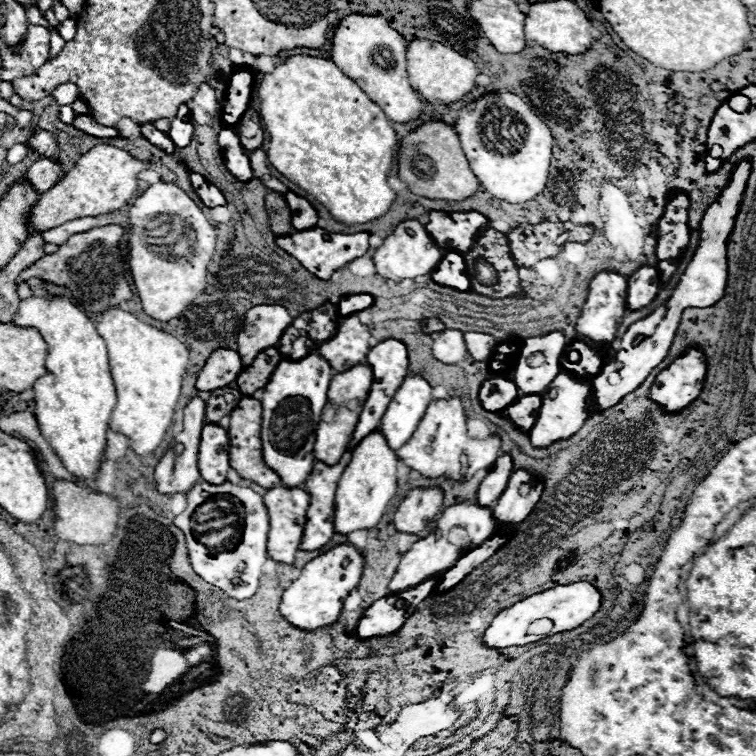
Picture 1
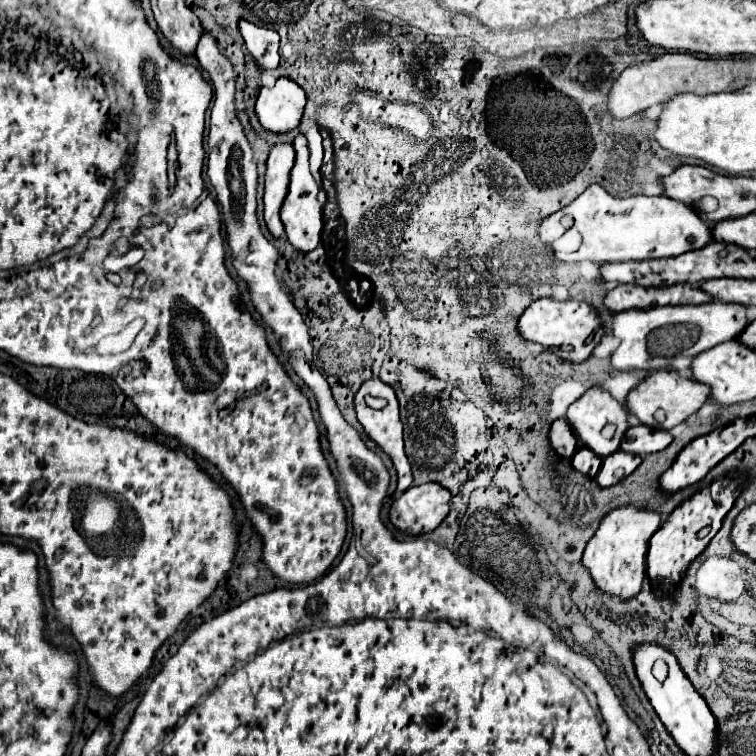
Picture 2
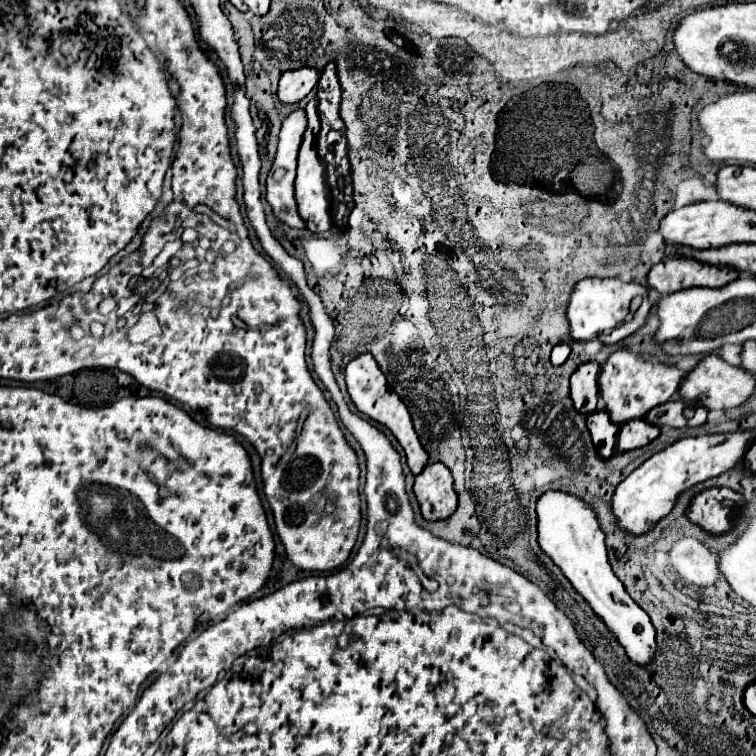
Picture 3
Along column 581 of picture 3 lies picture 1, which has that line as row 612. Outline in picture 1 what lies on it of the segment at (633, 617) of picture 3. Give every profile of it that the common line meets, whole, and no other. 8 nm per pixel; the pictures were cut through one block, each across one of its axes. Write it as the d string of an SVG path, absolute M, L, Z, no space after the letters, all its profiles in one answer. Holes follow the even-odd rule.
M574 582L574 584L554 586L550 590L532 594L532 596L508 606L508 608L504 608L502 612L498 612L496 618L486 628L486 632L482 636L482 642L484 642L484 646L498 648L498 650L500 648L508 648L508 646L524 646L524 644L542 640L542 636L528 634L528 626L534 620L542 620L542 618L552 620L552 624L554 624L552 626L552 634L556 634L556 632L578 628L582 622L592 618L598 608L600 608L600 592L590 582Z

